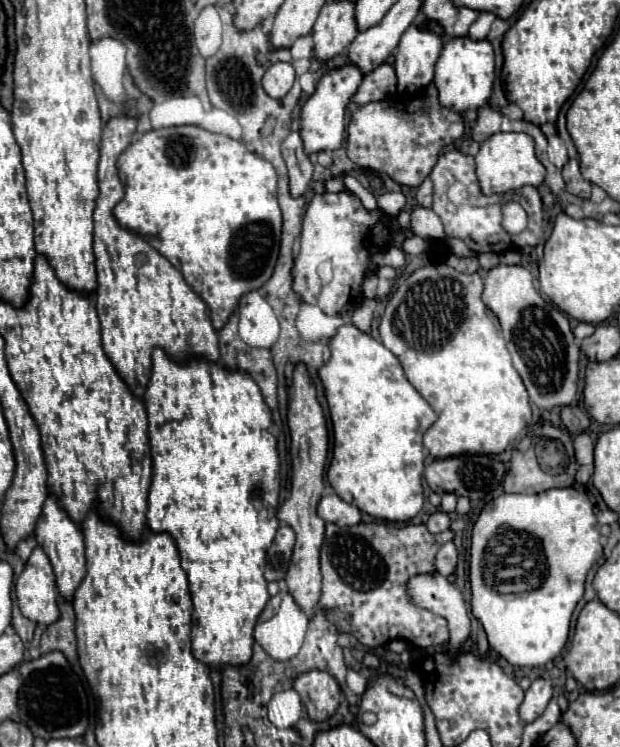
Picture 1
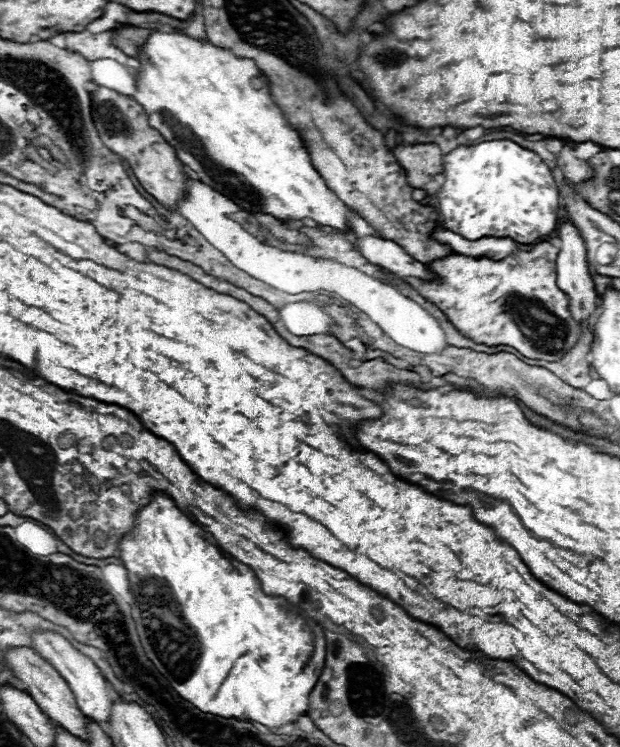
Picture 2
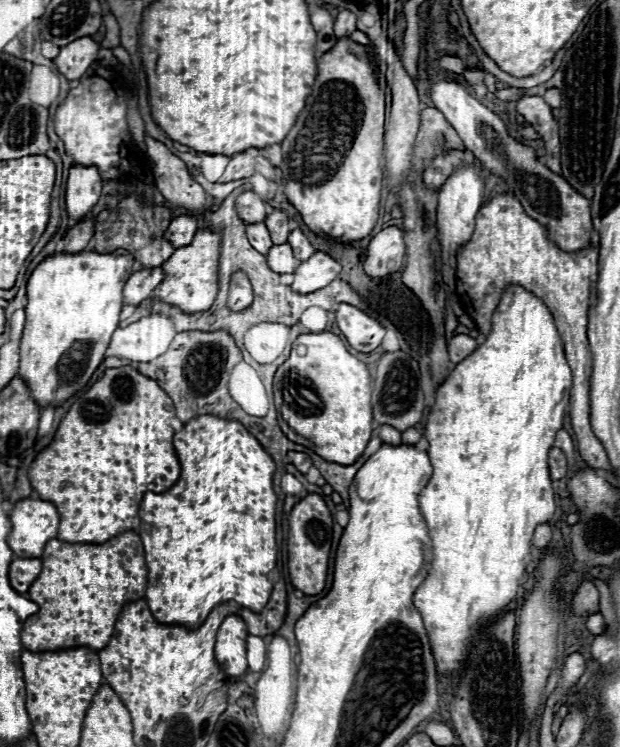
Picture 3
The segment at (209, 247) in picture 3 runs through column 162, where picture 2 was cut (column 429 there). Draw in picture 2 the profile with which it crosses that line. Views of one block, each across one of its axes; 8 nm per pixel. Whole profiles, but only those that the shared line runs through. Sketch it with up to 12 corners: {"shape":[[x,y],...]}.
{"shape":[[560,248],[446,256],[414,288],[470,340],[560,360]]}

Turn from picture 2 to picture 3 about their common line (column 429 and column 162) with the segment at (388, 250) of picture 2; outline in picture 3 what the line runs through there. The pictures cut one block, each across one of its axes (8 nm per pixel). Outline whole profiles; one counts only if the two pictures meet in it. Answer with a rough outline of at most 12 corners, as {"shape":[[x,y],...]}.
{"shape":[[160,266],[134,272],[124,286],[124,304],[140,304],[164,280]]}

